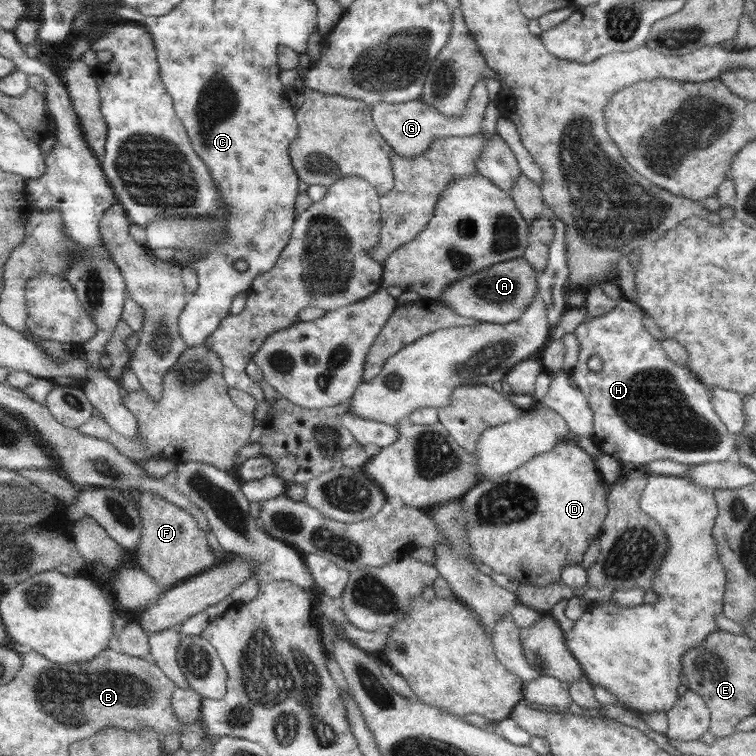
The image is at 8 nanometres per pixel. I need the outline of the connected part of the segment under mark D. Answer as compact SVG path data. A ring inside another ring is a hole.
M570 439L564 440L564 442L558 442L558 444L556 444L552 450L548 450L548 452L536 454L532 460L528 460L526 464L522 465L522 468L518 467L518 470L514 470L514 472L509 472L502 476L492 475L491 477L483 478L477 486L474 486L461 498L465 513L465 529L466 534L468 534L467 544L473 555L473 559L479 564L490 566L496 574L506 574L506 576L516 578L516 580L520 582L520 585L560 585L562 569L566 566L580 565L583 562L585 553L591 546L597 545L604 520L608 515L606 496L608 495L609 488L610 485L602 482L598 476L595 459Z

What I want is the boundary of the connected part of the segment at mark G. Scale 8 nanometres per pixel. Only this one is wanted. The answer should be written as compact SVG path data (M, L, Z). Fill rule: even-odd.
M481 79L476 82L468 99L468 105L464 107L464 113L460 113L458 117L448 117L436 110L436 107L428 105L428 103L424 103L419 99L401 103L377 101L372 106L371 115L378 133L384 138L384 141L391 147L393 152L404 156L404 158L412 158L412 156L425 154L426 150L430 149L430 146L435 141L449 137L471 136L482 133L484 112L486 112L489 101L486 81Z

